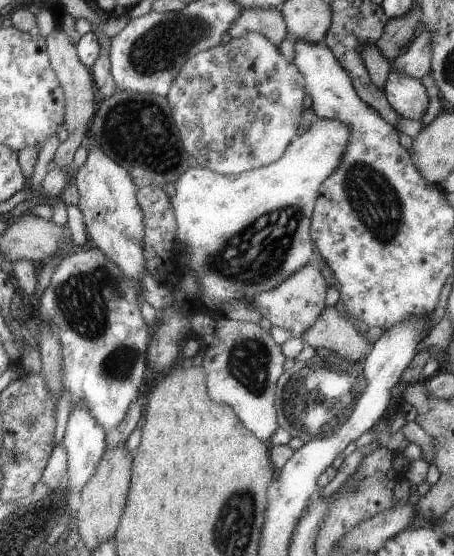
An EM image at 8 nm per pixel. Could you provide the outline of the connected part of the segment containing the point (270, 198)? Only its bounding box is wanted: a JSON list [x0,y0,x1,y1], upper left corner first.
[170,117,349,314]

